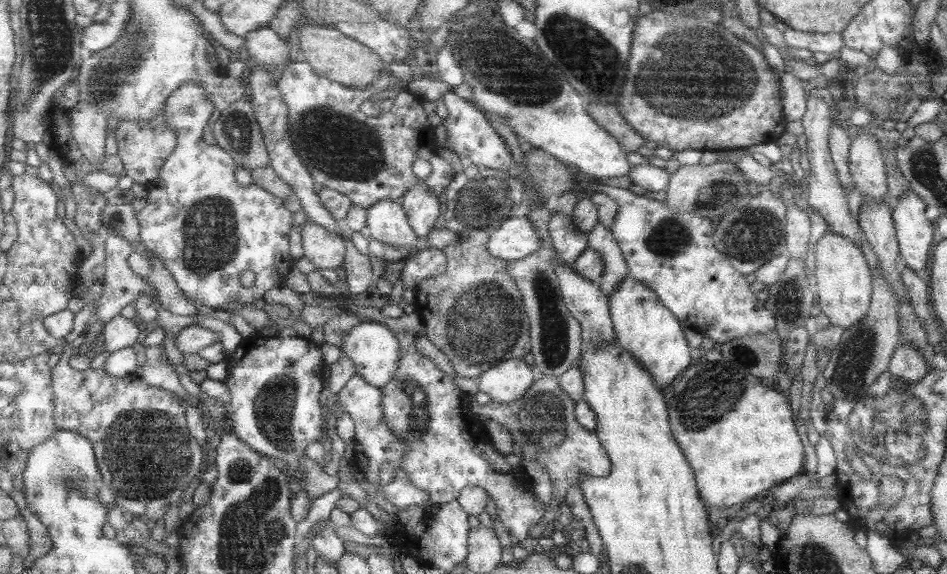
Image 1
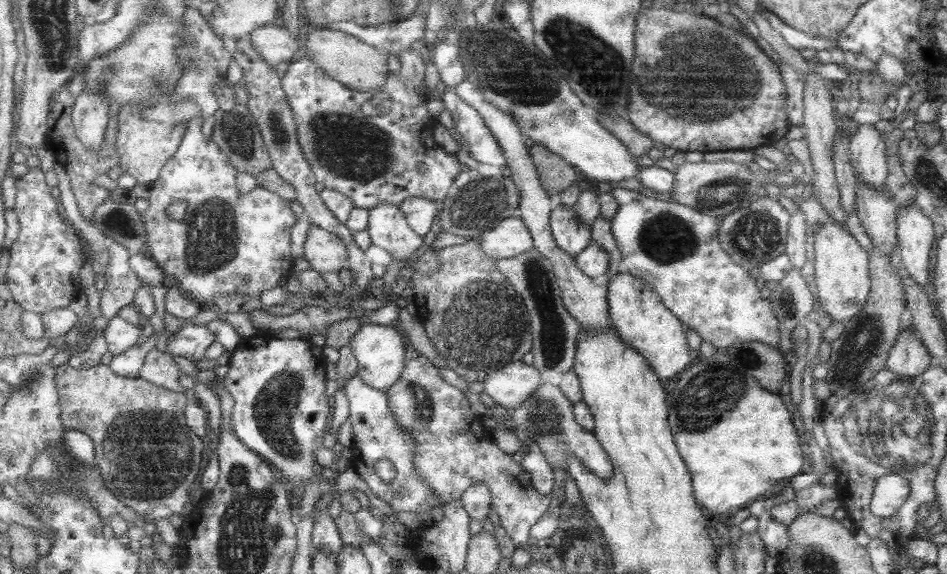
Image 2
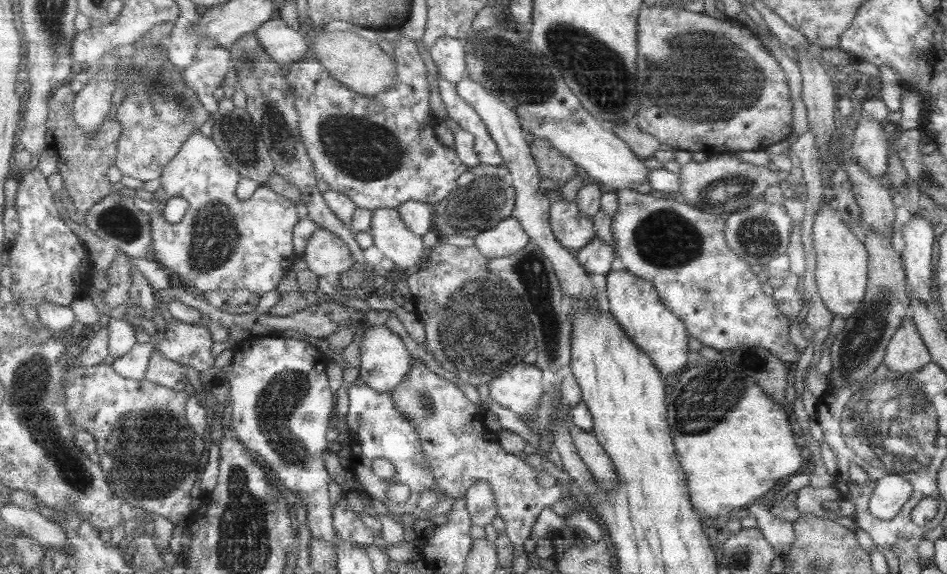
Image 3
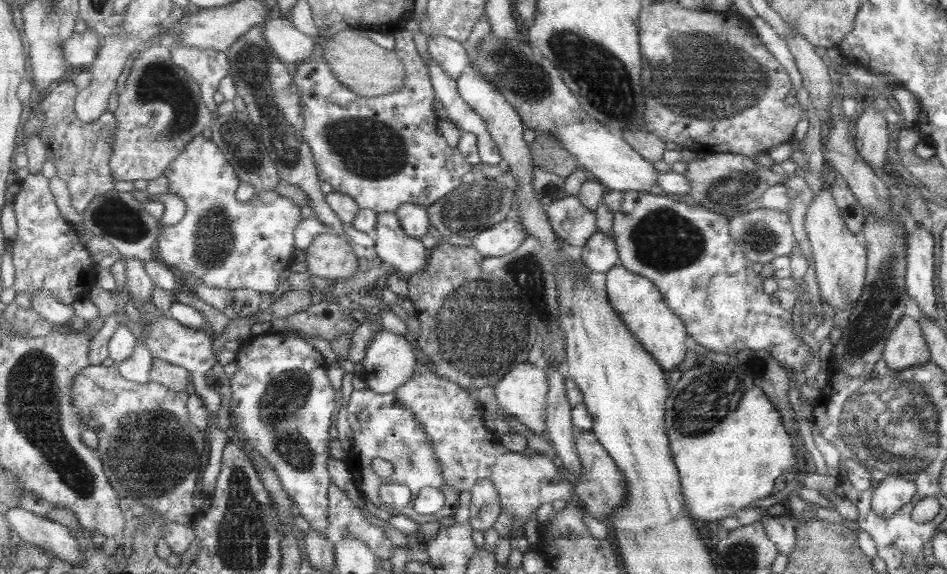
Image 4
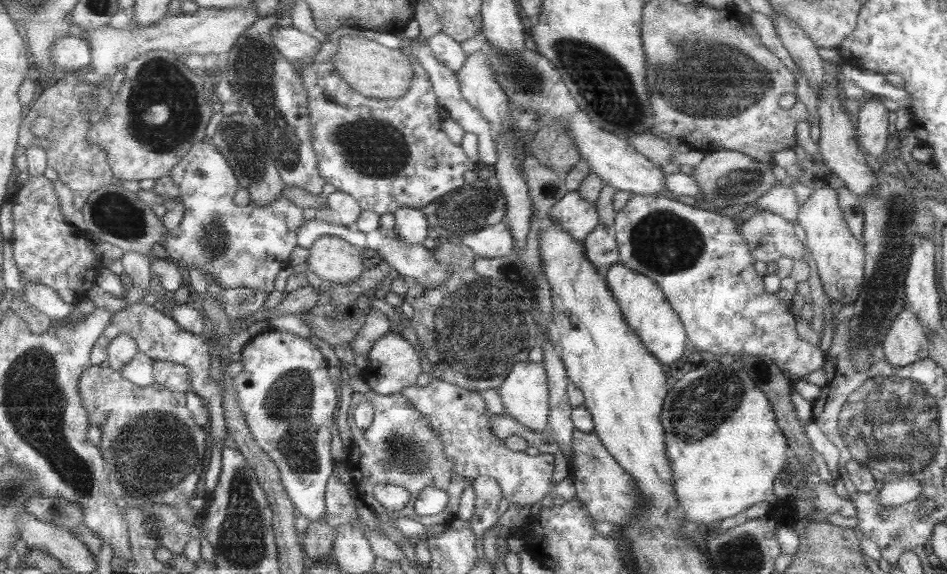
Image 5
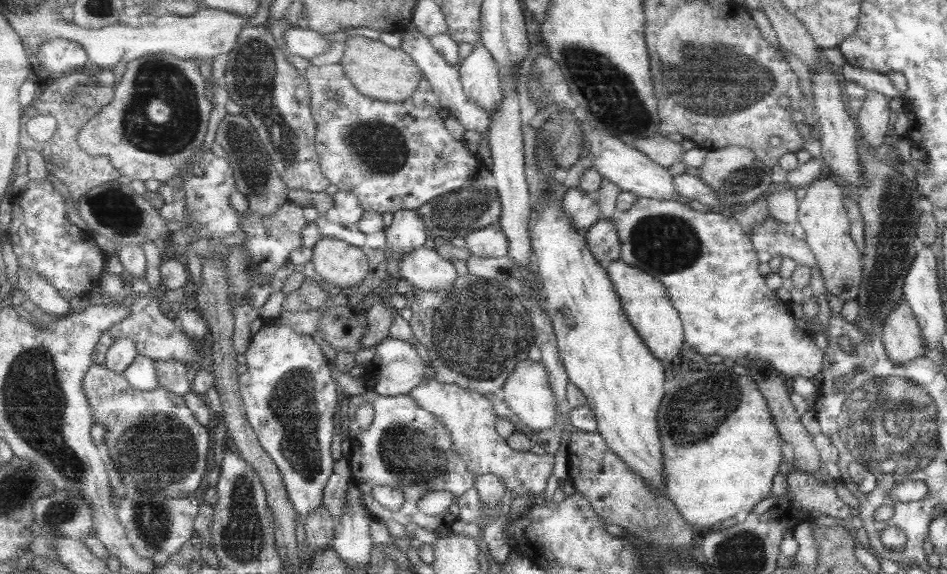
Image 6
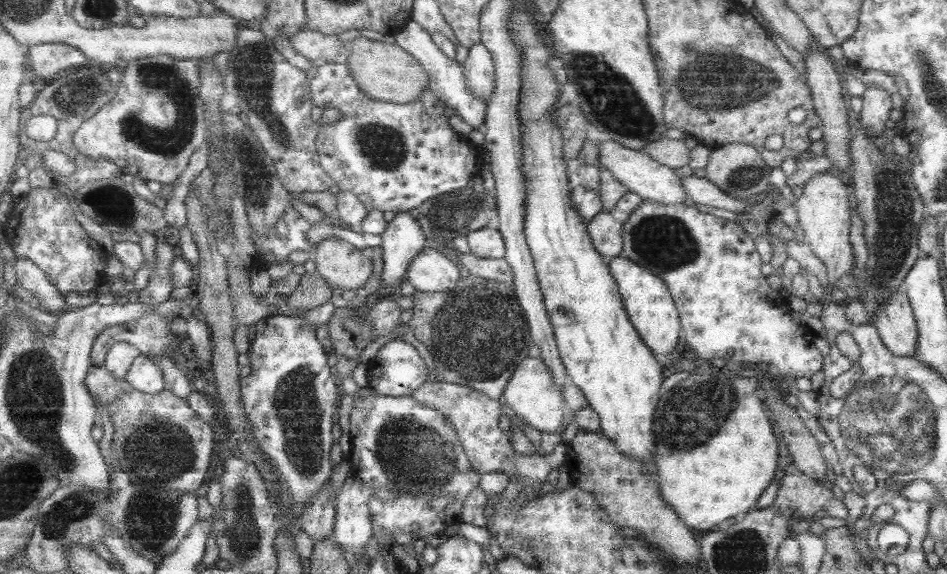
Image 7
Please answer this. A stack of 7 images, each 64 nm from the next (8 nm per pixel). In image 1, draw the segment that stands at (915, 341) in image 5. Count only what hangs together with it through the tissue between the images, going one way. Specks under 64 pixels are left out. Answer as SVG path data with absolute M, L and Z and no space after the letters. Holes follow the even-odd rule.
M900 344L893 351L889 359L886 372L891 377L900 378L903 382L914 382L923 378L928 372L927 365L917 347L909 347L909 344Z

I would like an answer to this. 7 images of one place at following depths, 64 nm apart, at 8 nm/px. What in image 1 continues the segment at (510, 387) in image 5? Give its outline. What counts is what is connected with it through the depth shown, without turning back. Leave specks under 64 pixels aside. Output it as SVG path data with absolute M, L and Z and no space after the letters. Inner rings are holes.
M509 359L508 361L500 362L499 365L484 370L484 372L475 379L475 382L477 390L483 392L483 394L487 394L491 401L511 404L511 402L519 401L520 398L524 396L536 376L536 371L527 365L523 359Z

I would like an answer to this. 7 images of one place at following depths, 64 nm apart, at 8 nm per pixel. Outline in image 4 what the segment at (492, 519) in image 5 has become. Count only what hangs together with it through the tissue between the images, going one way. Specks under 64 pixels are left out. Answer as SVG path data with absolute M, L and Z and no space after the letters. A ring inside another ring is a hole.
M481 480L468 491L469 524L473 530L487 530L500 513L496 488L489 480Z

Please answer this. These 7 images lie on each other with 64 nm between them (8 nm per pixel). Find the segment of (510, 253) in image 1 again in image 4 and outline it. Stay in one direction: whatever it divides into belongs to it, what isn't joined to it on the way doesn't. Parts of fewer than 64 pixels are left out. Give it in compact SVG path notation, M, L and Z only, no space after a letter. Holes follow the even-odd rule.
M513 217L503 219L501 222L483 229L475 236L469 238L471 246L482 258L497 258L513 252L525 238L520 224Z

